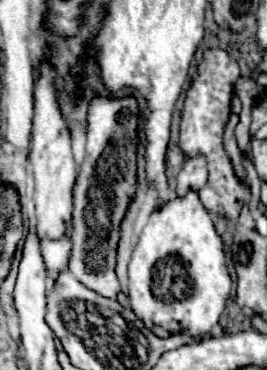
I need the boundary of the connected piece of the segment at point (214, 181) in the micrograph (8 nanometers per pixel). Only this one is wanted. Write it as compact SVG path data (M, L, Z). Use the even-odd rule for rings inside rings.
M210 48L204 52L196 74L192 76L192 84L186 92L184 108L182 108L182 124L180 124L180 150L184 156L194 158L202 154L208 162L208 182L206 186L198 192L202 206L216 216L222 218L238 218L240 208L248 200L248 186L244 180L234 174L234 166L222 146L222 136L224 136L224 126L230 118L232 110L232 96L234 96L234 82L240 76L240 66L236 60L230 58L226 50L220 48Z

